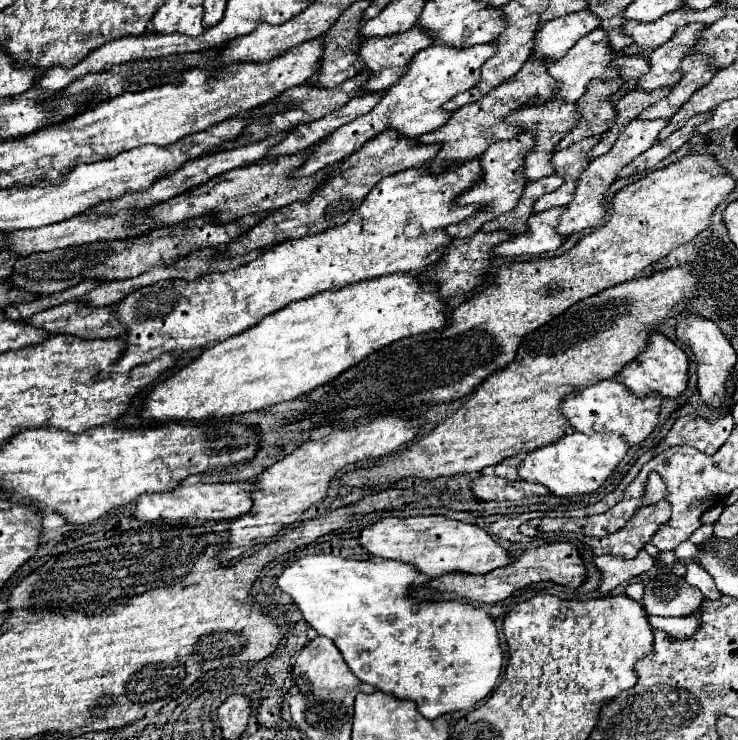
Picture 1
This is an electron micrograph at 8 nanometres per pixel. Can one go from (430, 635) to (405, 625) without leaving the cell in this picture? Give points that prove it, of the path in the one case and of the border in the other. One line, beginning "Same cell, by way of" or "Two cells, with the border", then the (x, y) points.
Same cell, by way of (411, 619)

